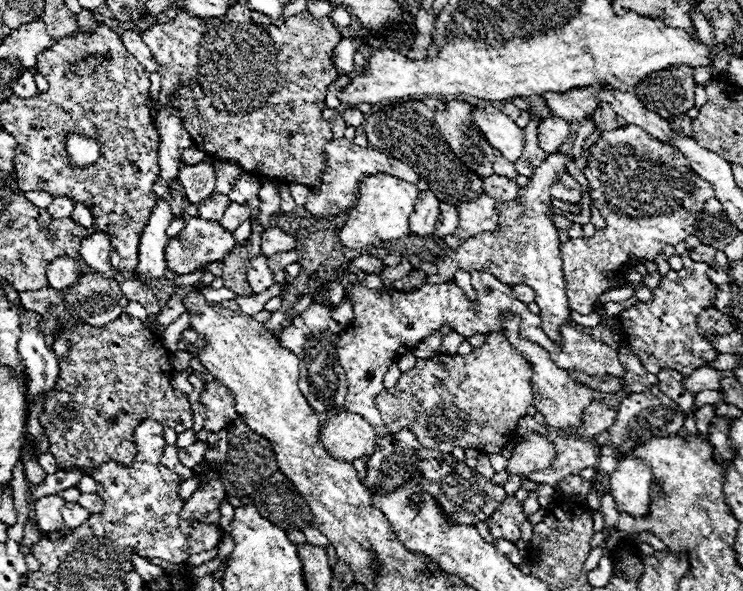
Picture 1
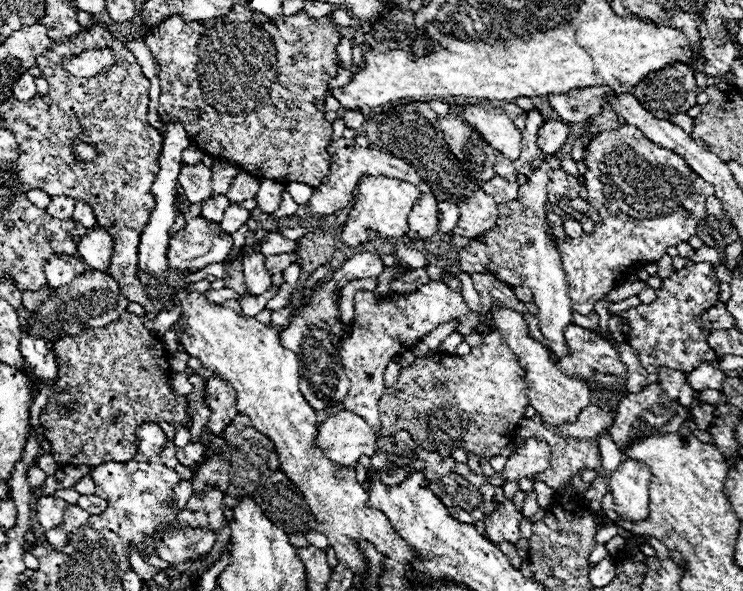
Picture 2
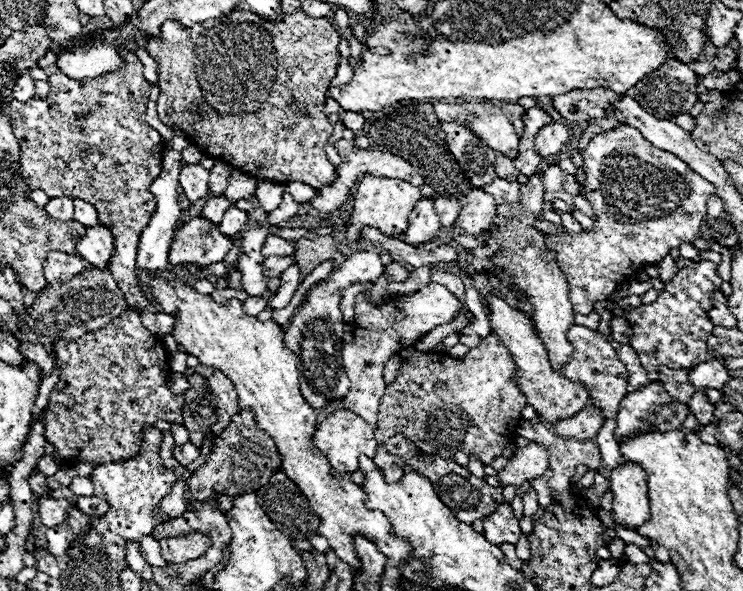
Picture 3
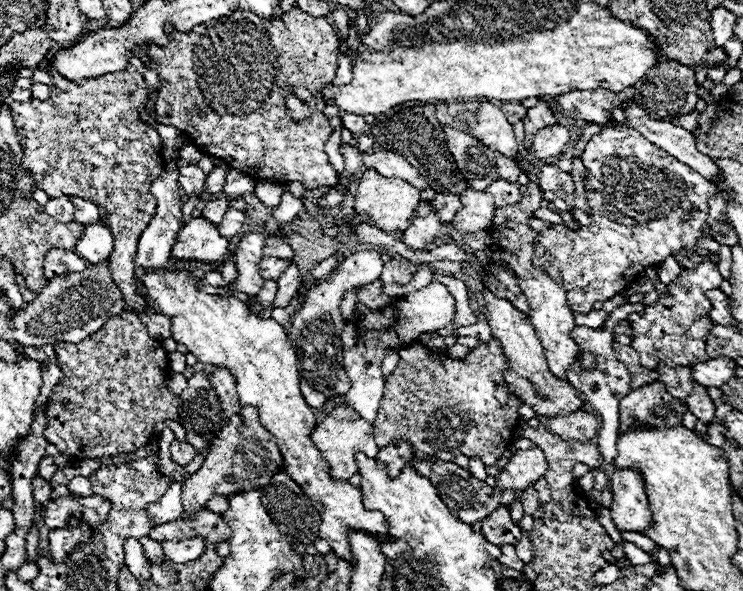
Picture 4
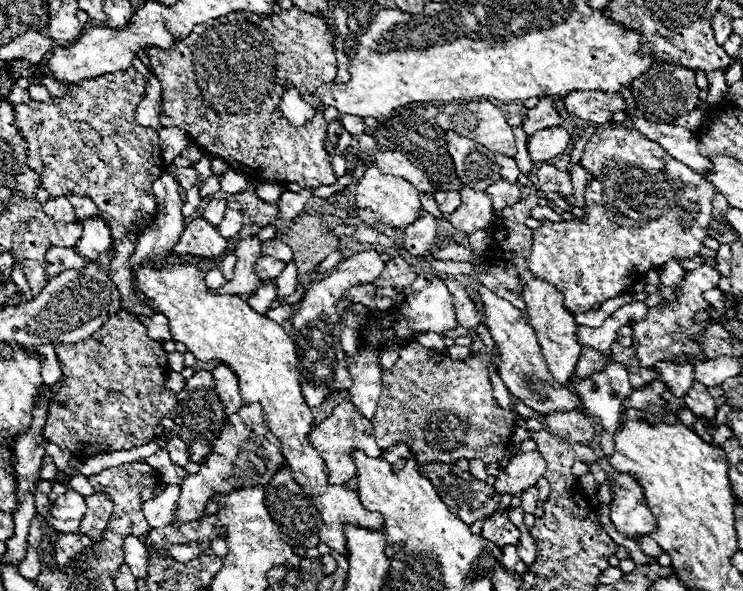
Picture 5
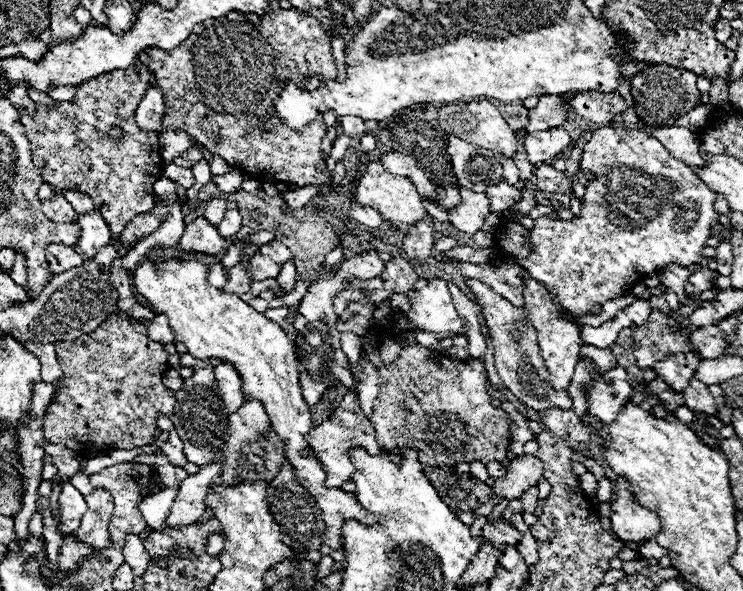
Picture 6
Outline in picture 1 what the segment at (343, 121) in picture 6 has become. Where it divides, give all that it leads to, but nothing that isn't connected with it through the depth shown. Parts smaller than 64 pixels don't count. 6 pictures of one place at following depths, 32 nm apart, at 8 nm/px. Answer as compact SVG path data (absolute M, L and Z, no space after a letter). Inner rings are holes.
M346 108L344 110L344 120L346 120L348 126L356 126L358 128L364 122L364 114L358 108Z

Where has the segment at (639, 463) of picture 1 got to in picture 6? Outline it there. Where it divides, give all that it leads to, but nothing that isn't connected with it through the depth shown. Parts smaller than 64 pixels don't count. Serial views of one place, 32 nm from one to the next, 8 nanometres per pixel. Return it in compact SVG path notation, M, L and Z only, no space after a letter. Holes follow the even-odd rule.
M616 476L614 480L614 500L612 500L612 530L622 538L640 544L646 538L654 538L660 532L660 522L656 514L634 502L634 492L626 478Z

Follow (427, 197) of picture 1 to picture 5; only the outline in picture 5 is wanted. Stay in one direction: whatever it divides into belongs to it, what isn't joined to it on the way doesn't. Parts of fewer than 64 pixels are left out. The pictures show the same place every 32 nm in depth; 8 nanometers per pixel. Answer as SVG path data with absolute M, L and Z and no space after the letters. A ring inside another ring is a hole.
M422 208L420 218L414 220L412 226L408 226L408 228L404 230L402 244L404 244L404 248L406 248L412 256L424 256L424 254L430 252L430 248L432 248L432 244L434 244L436 232L438 232L438 222L436 222L436 218Z

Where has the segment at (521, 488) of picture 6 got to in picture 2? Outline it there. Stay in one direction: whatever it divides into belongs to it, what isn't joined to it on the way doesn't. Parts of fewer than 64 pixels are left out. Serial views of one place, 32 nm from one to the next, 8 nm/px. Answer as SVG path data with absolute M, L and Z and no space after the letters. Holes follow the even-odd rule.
M528 438L522 446L514 448L506 468L502 470L502 476L504 480L532 478L534 474L544 472L550 466L550 458L552 458L550 444L538 438Z

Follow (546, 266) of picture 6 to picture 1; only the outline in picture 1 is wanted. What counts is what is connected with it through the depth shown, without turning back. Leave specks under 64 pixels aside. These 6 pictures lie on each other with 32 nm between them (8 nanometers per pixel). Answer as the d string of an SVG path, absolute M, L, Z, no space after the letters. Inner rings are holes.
M622 126L618 130L602 132L600 140L590 148L590 156L584 168L584 176L590 184L590 198L594 200L594 206L606 220L604 230L596 230L592 238L574 238L564 244L560 244L560 256L562 256L562 272L566 280L566 296L570 310L578 314L590 314L592 302L602 294L610 290L608 280L604 278L602 270L620 272L624 264L628 264L628 254L636 254L638 258L652 260L658 252L664 250L664 246L674 246L682 242L686 236L694 232L694 220L702 214L702 206L708 198L714 196L712 186L700 178L690 166L684 154L680 154L674 146L668 146L656 138L652 138L646 130L640 126Z

